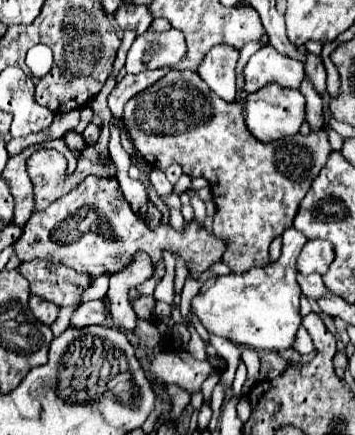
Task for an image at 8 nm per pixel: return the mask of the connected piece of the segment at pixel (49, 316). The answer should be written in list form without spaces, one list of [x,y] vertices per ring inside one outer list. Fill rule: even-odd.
[[[35,295],[29,297],[29,305],[31,305],[31,313],[45,325],[51,325],[57,319],[59,309],[61,309],[59,305],[55,305],[51,301],[43,301],[41,297],[35,297]]]

